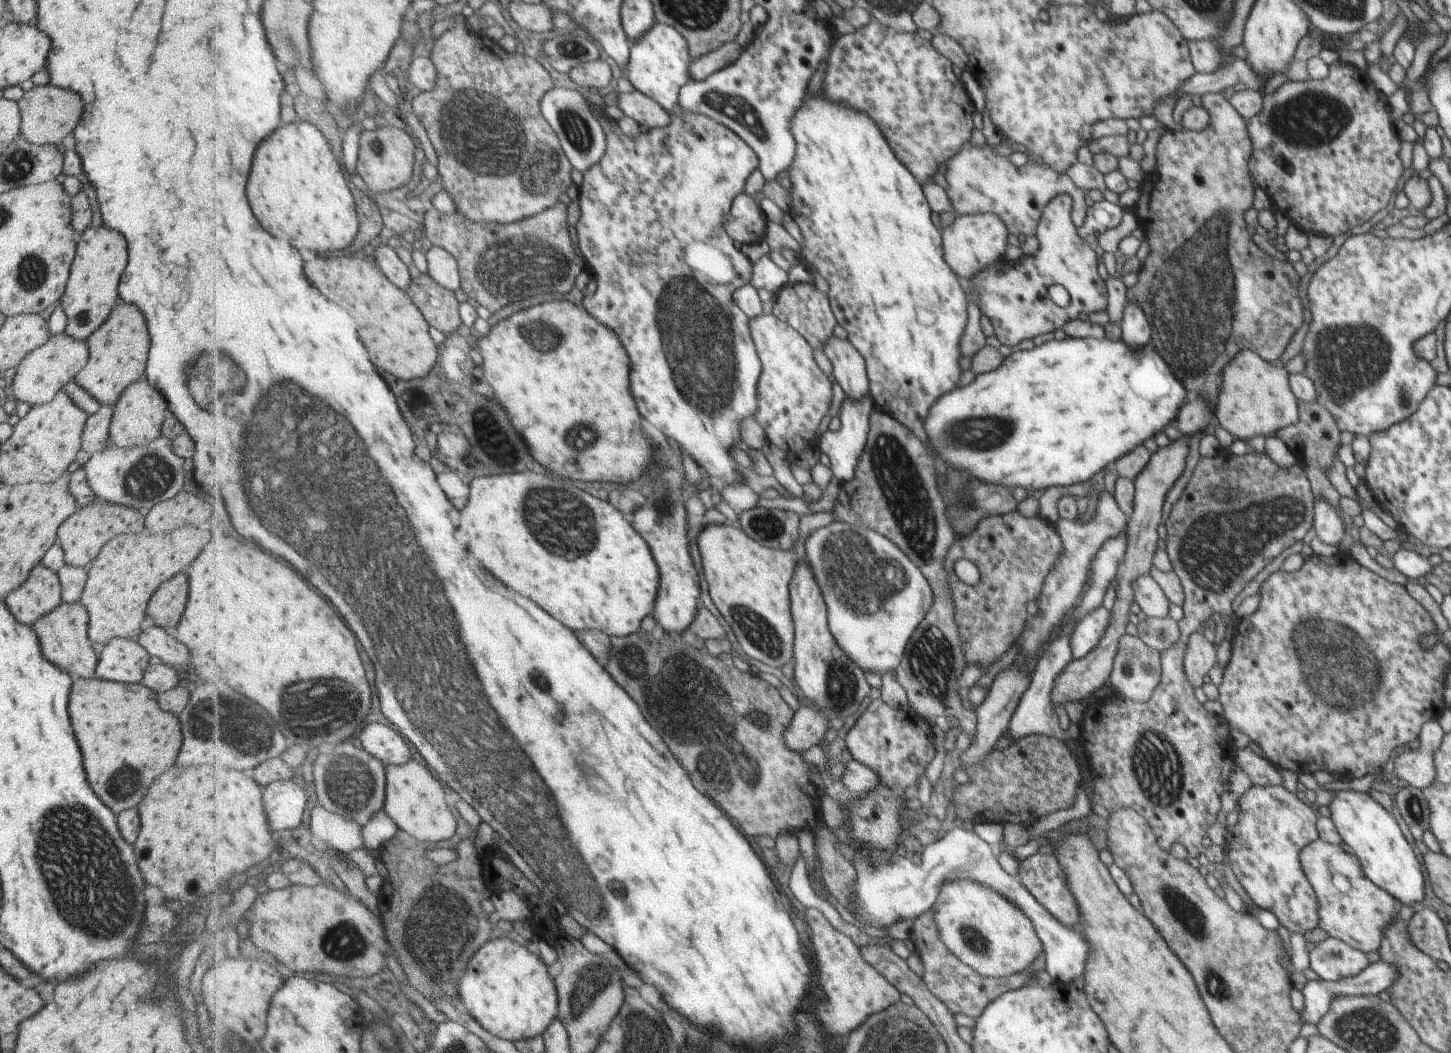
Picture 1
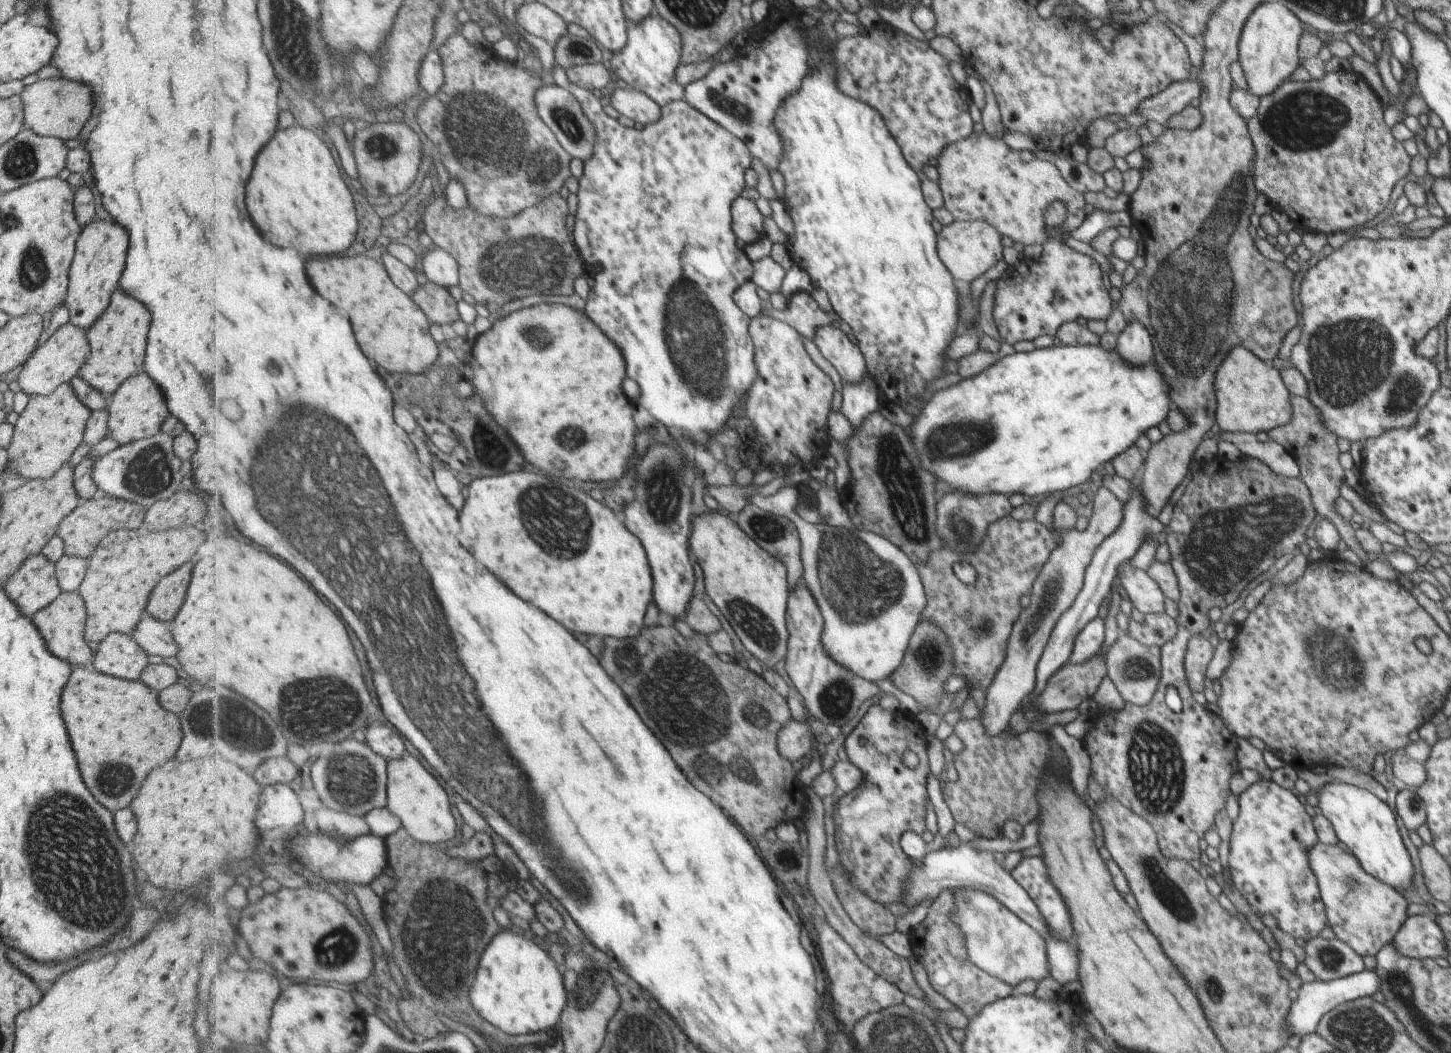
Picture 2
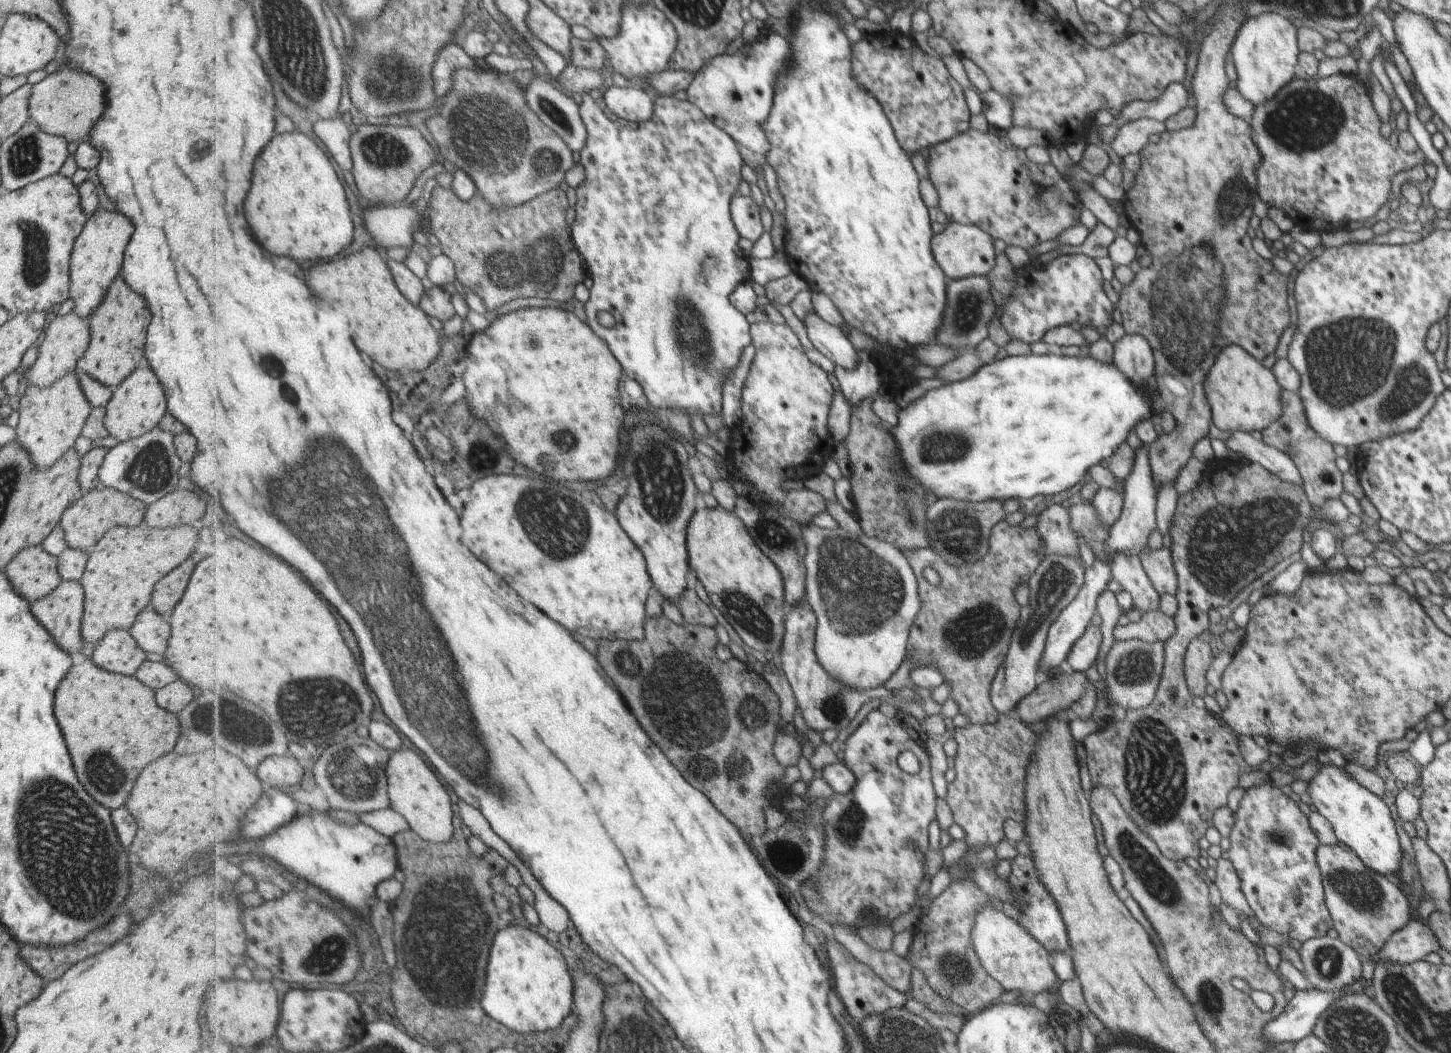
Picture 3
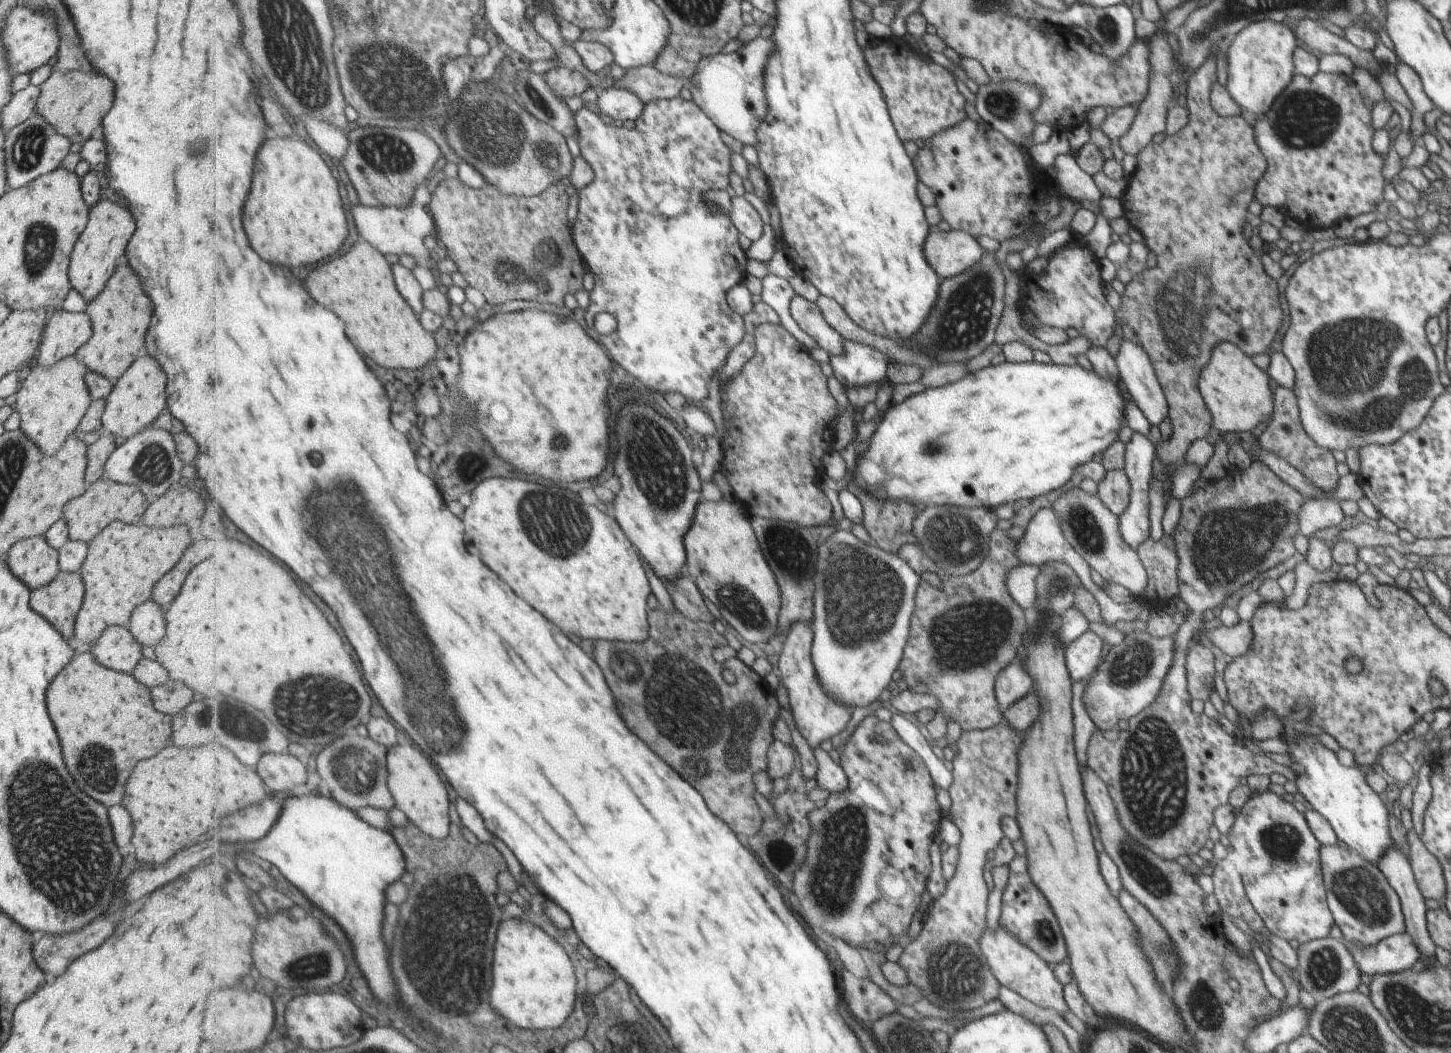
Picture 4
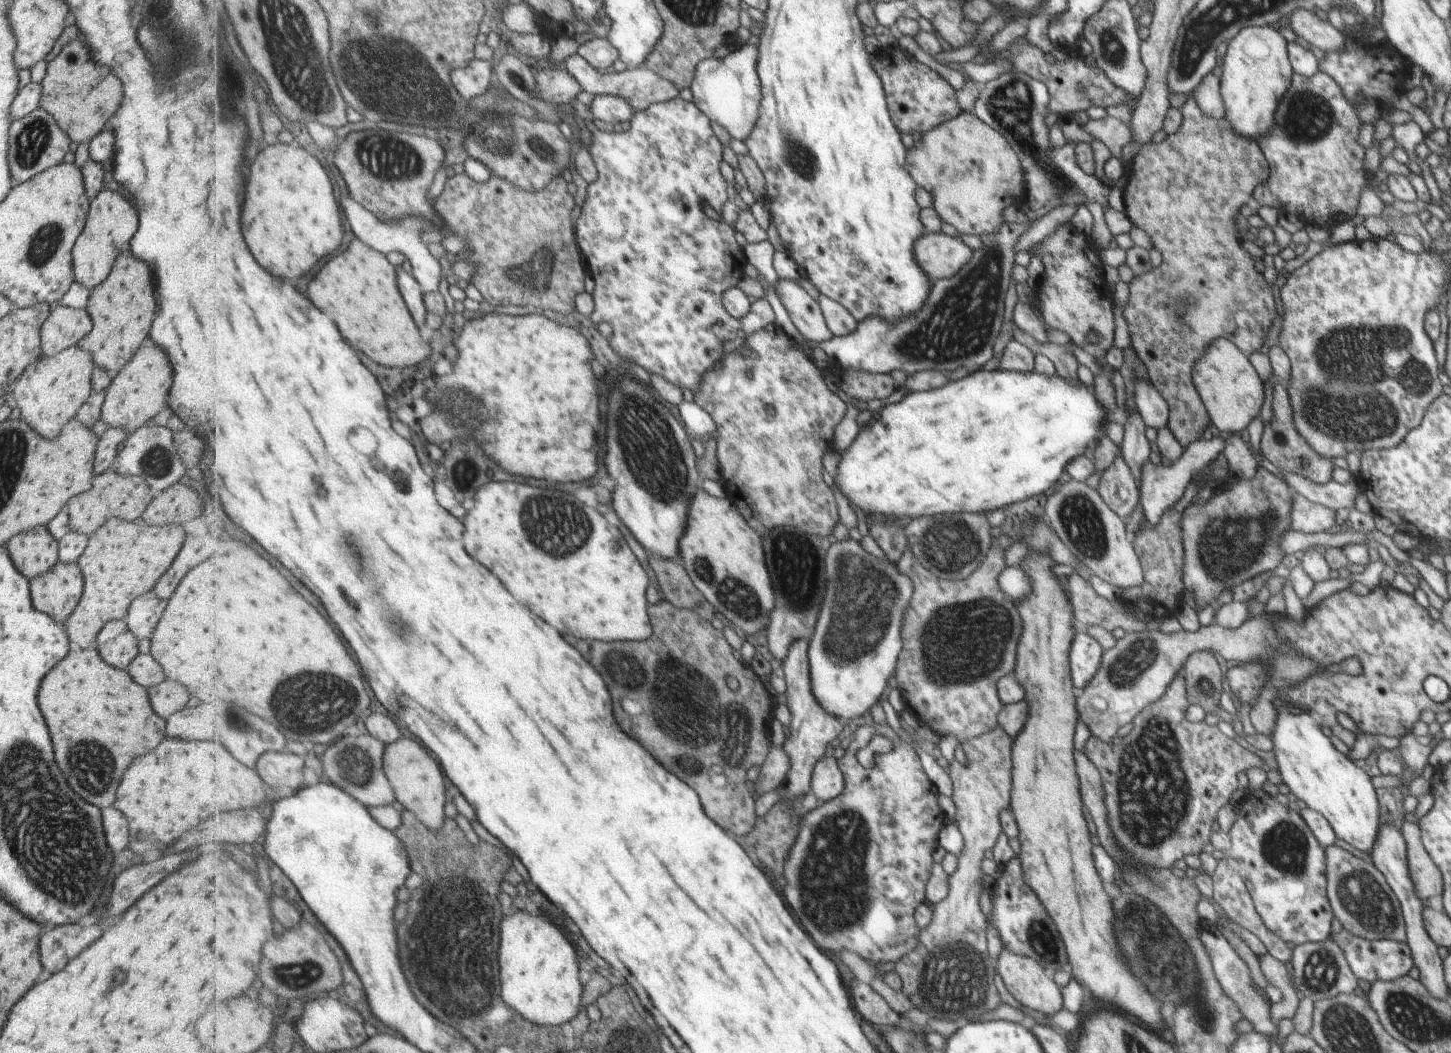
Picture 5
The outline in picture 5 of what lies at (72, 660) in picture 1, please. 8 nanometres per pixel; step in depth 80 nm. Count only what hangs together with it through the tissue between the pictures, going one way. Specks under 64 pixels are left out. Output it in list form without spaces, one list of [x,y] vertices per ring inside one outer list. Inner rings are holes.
[[[57,562],[51,570],[29,580],[31,604],[55,620],[65,620],[75,608],[82,591],[81,570],[77,564]]]

